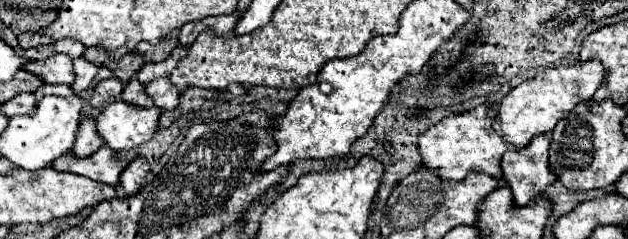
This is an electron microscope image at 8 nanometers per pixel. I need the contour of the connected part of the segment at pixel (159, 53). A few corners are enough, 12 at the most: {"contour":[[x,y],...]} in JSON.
{"contour":[[171,34],[159,46],[147,42],[135,48],[145,62],[161,62],[169,58],[177,46]]}

